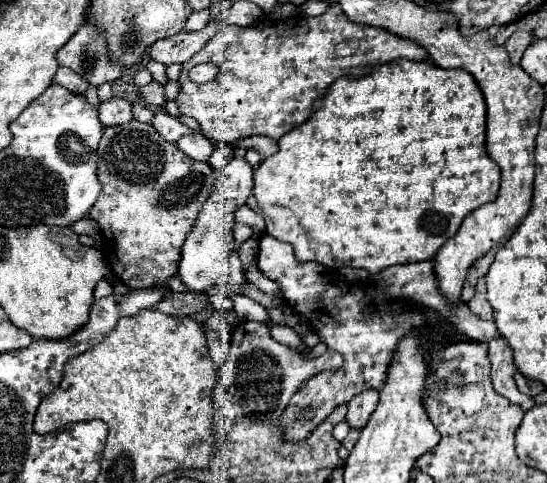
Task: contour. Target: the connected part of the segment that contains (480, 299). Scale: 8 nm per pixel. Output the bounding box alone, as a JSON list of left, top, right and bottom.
[466,280,494,320]

